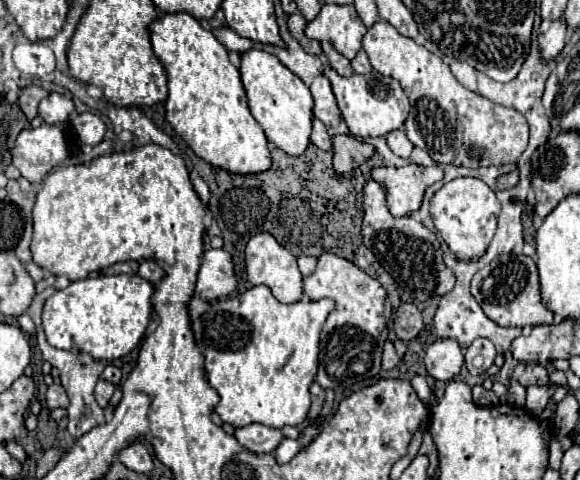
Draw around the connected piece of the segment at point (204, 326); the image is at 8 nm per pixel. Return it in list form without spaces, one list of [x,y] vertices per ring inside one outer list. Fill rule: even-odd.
[[[267,285],[249,287],[245,293],[211,301],[207,311],[191,321],[195,345],[199,345],[205,357],[205,377],[207,383],[219,393],[219,403],[215,413],[233,427],[243,427],[249,423],[263,423],[275,429],[285,425],[301,425],[309,413],[309,387],[317,375],[317,355],[319,355],[319,331],[333,309],[331,299],[301,299],[297,303],[279,303]]]

